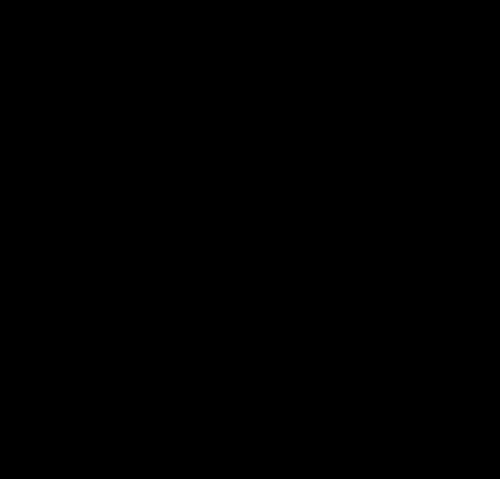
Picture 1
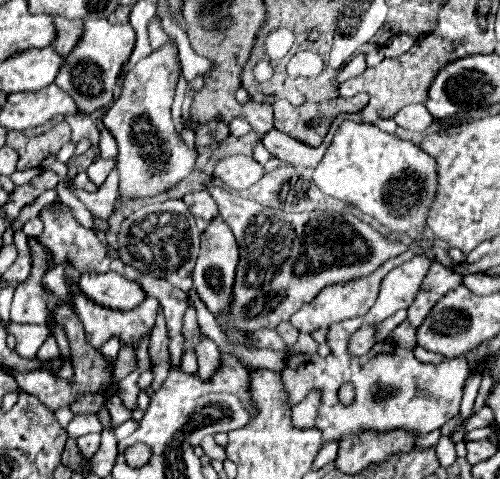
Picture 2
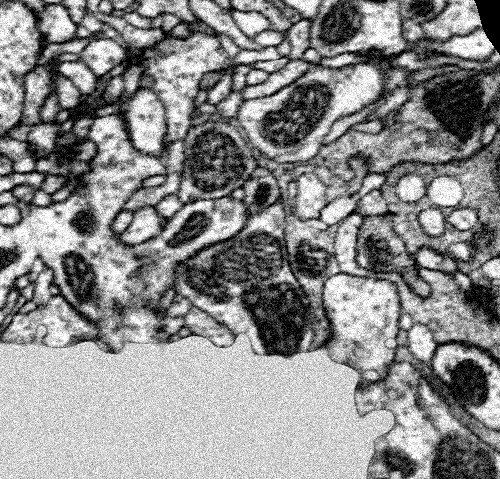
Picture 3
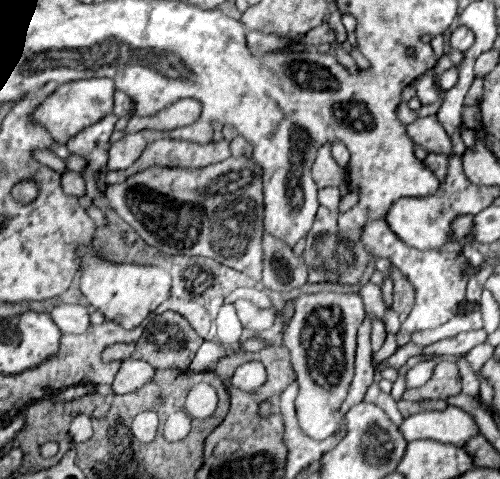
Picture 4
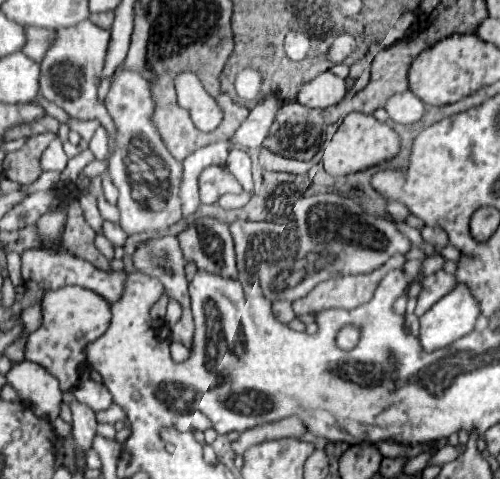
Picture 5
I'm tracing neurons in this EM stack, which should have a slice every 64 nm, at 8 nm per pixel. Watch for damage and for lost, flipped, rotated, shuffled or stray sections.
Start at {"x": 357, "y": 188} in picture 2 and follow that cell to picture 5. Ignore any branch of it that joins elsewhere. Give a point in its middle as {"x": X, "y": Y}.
{"x": 362, "y": 142}

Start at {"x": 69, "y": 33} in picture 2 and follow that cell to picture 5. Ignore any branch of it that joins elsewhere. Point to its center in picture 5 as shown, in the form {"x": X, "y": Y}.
{"x": 38, "y": 40}

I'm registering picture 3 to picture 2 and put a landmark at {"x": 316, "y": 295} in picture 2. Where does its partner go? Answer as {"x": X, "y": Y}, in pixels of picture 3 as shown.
{"x": 223, "y": 321}

